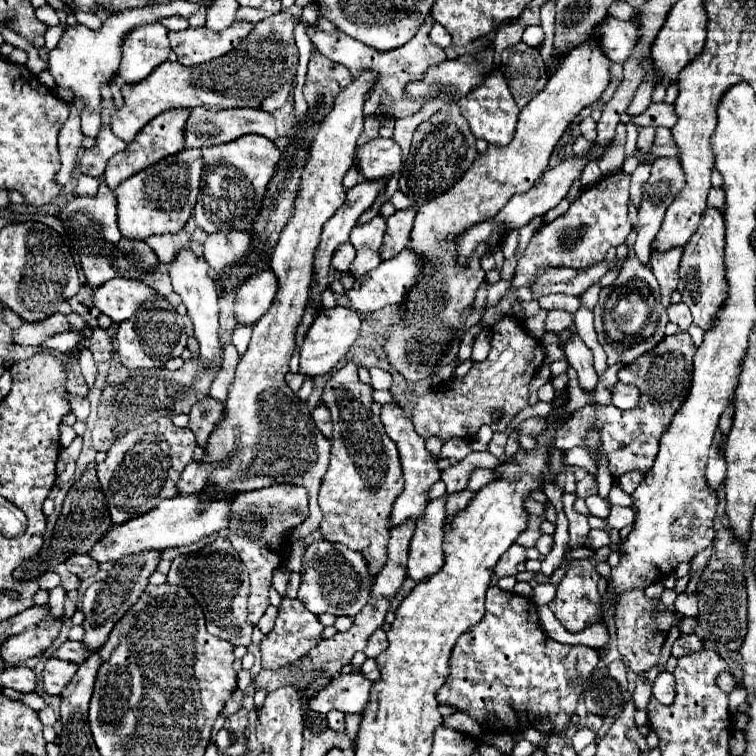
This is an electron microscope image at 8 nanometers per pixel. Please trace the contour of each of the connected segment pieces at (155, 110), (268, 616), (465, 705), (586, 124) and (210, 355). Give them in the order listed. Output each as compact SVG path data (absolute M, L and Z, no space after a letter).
M287 13L271 15L269 19L257 23L249 37L241 41L231 53L201 63L197 67L185 67L181 63L161 63L151 75L141 83L127 83L121 87L123 107L117 107L111 113L113 133L131 143L135 135L159 113L175 107L193 109L203 105L205 109L217 111L227 107L253 107L267 113L277 111L291 93L291 83L297 69L297 45L293 39L293 27L299 19Z
M269 605L267 607L267 611L265 611L265 615L261 617L261 621L259 621L259 629L261 629L261 633L263 635L267 635L271 629L273 629L273 623L275 623L275 617L277 617L277 609L273 607L273 605Z
M491 587L485 597L485 615L483 619L469 627L461 639L457 639L453 655L449 659L449 675L443 687L437 691L437 699L443 705L455 705L459 711L477 719L483 727L489 727L495 733L523 733L525 727L541 717L553 721L553 731L563 733L569 725L569 719L577 707L577 699L583 691L585 681L591 671L597 667L599 657L595 649L585 645L561 645L545 635L537 619L537 607L531 599L501 591Z
M585 117L579 127L581 127L581 135L593 143L597 137L597 123L591 117Z
M183 247L183 249L179 249L173 263L169 265L169 277L173 283L173 291L181 297L181 301L187 307L187 315L193 321L195 337L201 347L201 359L205 361L205 365L209 365L213 359L217 359L221 355L221 347L219 347L219 339L217 339L217 329L219 329L217 301L219 301L219 297L215 291L215 283L209 277L209 263L205 261L203 255L199 257L189 247Z

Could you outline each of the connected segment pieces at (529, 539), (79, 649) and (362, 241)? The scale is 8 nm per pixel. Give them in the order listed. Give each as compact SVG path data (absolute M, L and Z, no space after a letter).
M529 513L529 527L517 537L517 543L521 543L523 547L533 547L537 543L537 539L541 537L541 529L539 525L545 521L545 517L537 517Z
M65 641L65 643L61 643L57 647L57 651L53 653L53 657L79 665L79 663L83 663L89 657L89 651L79 641Z
M377 215L373 221L353 227L349 241L353 243L353 247L357 251L357 257L351 263L349 271L371 271L381 263L379 247L383 243L385 223L387 223L385 217Z

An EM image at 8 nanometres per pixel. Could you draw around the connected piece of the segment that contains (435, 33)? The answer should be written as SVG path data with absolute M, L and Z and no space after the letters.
M435 23L433 25L433 29L431 29L431 33L429 33L429 37L431 37L431 41L433 43L437 43L439 47L449 47L451 45L451 39L449 39L449 33L439 25L439 23Z

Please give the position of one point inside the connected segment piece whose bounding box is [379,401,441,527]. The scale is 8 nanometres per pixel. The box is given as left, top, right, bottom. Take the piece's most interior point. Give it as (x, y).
(420, 470)

